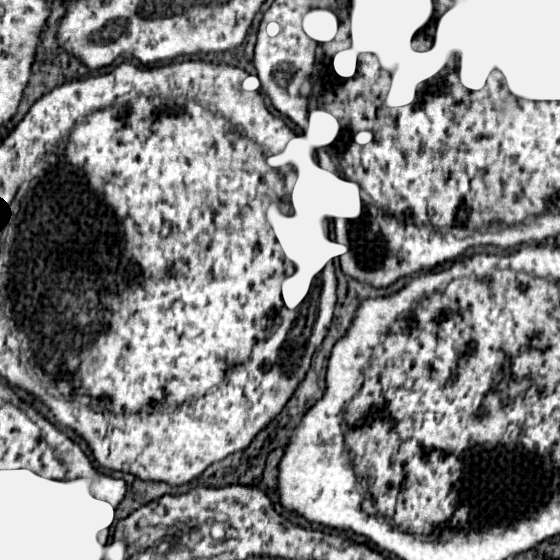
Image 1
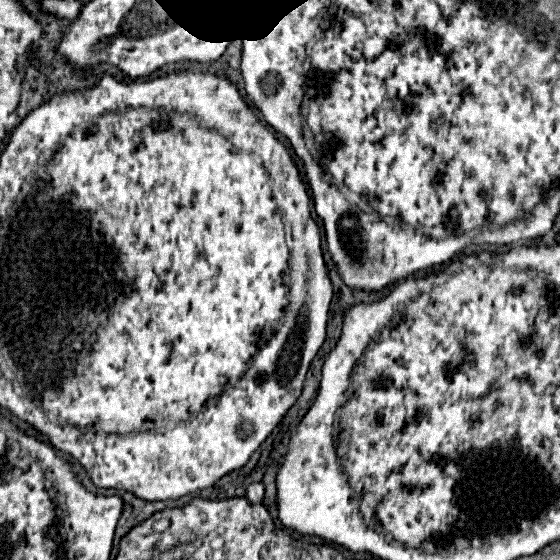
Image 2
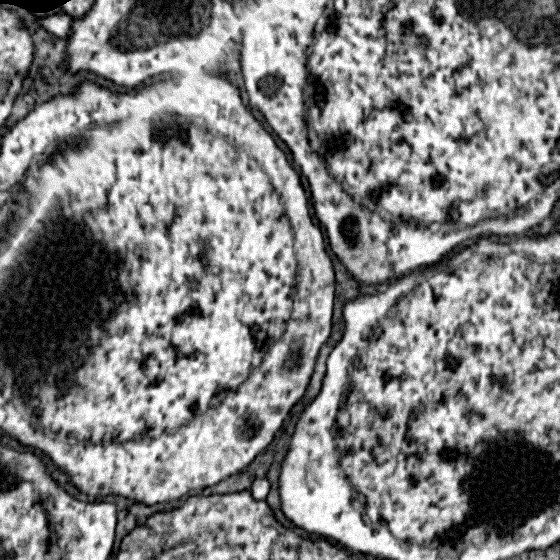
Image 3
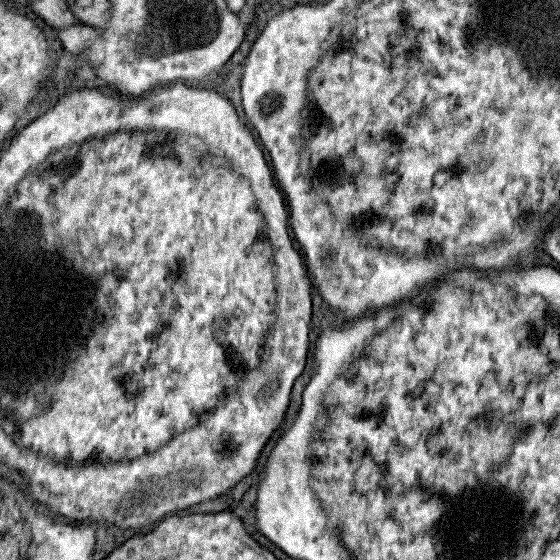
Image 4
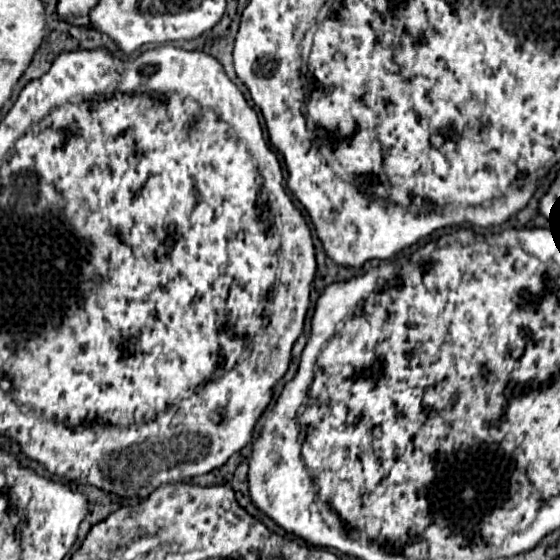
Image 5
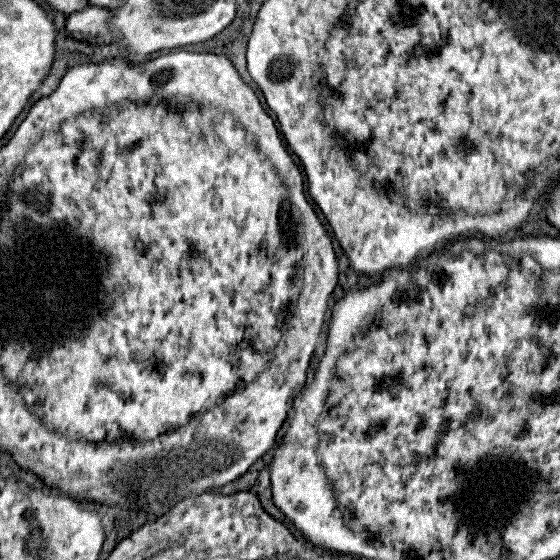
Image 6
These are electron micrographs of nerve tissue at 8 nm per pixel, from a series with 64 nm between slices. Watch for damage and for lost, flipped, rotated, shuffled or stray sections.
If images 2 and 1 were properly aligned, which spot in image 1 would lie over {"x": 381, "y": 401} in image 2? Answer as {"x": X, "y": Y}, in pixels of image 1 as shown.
{"x": 384, "y": 393}

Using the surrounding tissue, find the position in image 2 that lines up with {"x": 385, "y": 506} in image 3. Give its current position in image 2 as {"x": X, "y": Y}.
{"x": 378, "y": 510}

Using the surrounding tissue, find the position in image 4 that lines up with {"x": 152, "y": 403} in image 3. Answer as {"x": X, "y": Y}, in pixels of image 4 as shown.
{"x": 131, "y": 422}

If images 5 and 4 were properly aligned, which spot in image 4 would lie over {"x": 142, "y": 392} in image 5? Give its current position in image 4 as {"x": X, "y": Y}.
{"x": 145, "y": 426}

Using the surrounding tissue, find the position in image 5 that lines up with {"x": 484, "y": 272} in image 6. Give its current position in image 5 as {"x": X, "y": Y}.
{"x": 470, "y": 259}

